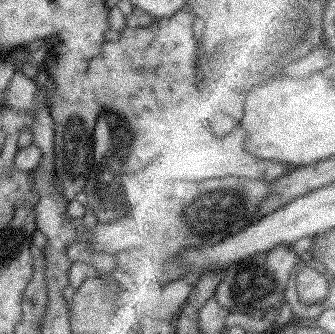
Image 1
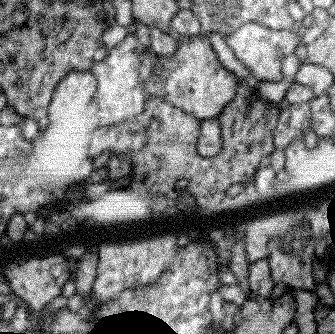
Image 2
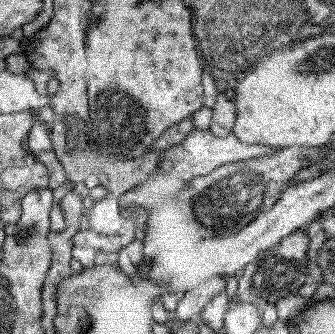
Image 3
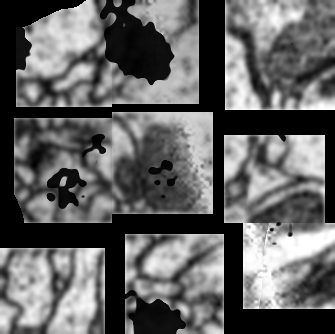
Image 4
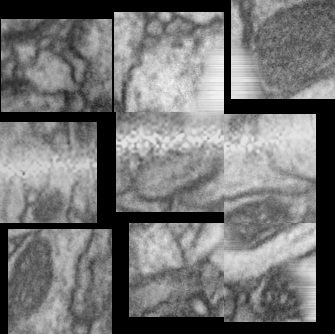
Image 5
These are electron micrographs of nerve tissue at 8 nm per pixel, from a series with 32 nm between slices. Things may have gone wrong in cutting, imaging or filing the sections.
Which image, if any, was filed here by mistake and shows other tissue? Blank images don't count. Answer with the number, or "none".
2

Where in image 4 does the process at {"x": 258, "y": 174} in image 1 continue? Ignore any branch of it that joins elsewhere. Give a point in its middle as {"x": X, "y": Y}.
{"x": 209, "y": 276}

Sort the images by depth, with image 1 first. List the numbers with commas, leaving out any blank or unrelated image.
1, 5, 3, 4

